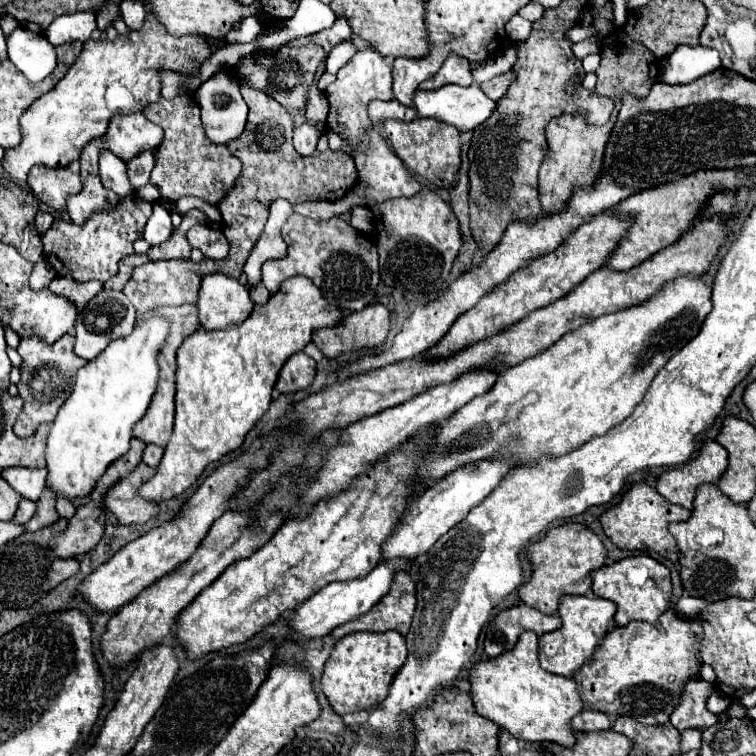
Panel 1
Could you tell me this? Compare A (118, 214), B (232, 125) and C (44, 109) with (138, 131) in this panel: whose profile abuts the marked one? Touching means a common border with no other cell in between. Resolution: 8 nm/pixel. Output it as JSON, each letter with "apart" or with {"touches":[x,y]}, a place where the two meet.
{"A":"apart","B":"apart","C":{"touches":[119,114]}}

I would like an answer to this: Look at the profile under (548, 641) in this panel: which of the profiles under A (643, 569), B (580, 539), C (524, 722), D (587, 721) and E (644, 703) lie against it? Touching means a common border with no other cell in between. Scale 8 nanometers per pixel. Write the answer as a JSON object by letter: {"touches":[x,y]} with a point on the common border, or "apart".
{"A":{"touches":[608,600]},"B":{"touches":[569,594]},"C":{"touches":[546,669]},"D":"apart","E":{"touches":[593,652]}}

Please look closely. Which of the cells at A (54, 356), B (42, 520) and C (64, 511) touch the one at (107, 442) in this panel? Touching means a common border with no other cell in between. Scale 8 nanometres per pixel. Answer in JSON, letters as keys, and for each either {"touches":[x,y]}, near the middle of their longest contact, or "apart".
{"A":{"touches":[69,394]},"B":{"touches":[52,491]},"C":{"touches":[65,497]}}

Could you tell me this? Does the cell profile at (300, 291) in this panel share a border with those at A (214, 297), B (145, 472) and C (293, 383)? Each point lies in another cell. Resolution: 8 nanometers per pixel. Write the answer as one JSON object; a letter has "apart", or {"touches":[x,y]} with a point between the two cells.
{"A":{"touches":[231,323]},"B":{"touches":[143,484]},"C":{"touches":[283,365]}}

